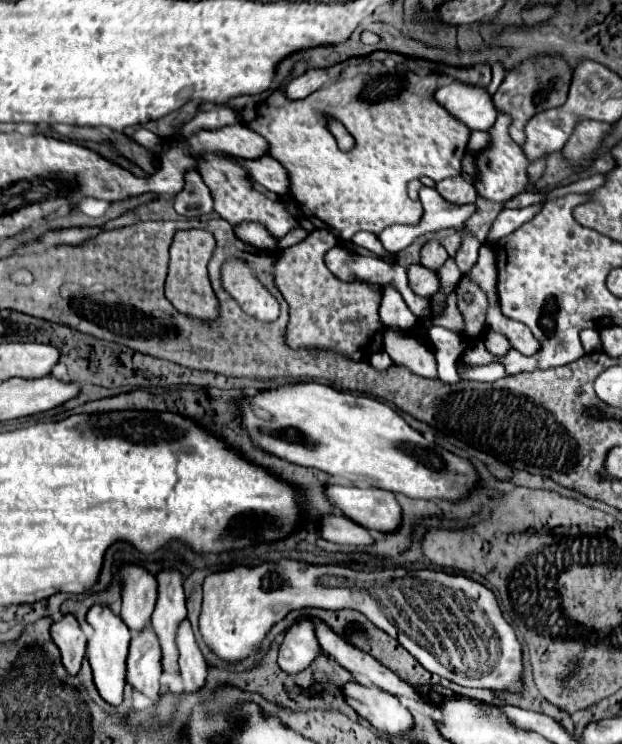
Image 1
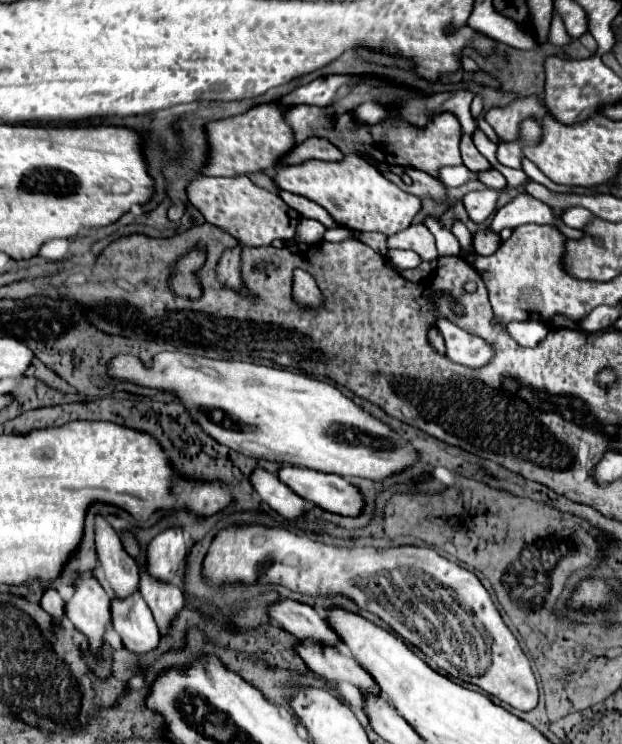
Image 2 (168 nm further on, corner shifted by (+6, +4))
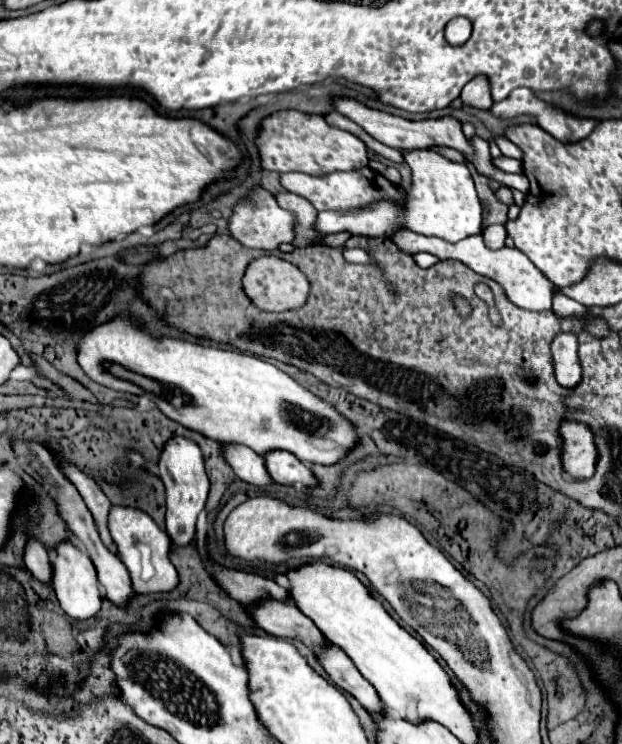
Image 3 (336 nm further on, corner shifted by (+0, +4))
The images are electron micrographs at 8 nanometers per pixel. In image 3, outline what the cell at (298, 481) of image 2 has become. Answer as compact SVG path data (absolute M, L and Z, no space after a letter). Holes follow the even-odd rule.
M287 451L267 453L265 463L267 463L267 471L275 483L281 483L281 485L301 483L303 487L309 487L309 489L319 485L311 467L303 465L295 455L291 455Z

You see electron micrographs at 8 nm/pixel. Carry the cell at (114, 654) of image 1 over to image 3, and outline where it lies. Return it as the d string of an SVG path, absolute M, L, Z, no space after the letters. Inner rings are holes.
M59 543L55 551L57 555L53 557L53 589L63 611L75 621L95 619L97 613L101 611L103 595L101 595L99 579L95 575L95 565L91 563L91 557L87 555L87 551L81 551L73 543Z

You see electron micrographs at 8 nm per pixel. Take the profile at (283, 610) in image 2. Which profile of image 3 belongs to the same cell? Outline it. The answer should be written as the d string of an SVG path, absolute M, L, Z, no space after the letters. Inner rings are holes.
M213 565L213 571L217 573L217 583L237 601L243 605L259 605L267 599L277 599L281 603L291 603L289 589L277 585L271 579L263 579L259 575L243 573L243 571L229 571L219 565Z

